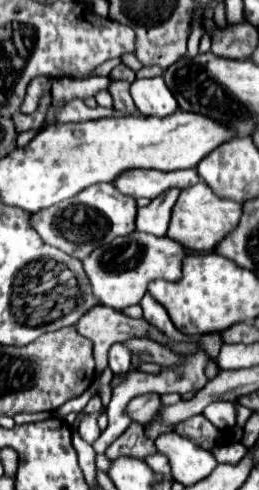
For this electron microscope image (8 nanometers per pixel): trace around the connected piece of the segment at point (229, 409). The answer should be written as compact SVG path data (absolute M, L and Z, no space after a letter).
M213 402L203 412L215 426L229 430L237 424L237 408L235 402Z

